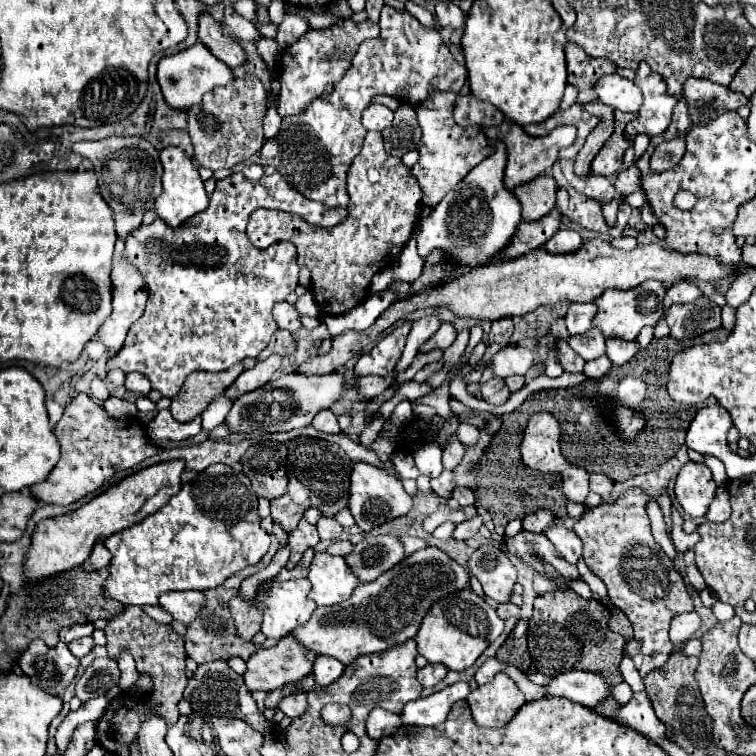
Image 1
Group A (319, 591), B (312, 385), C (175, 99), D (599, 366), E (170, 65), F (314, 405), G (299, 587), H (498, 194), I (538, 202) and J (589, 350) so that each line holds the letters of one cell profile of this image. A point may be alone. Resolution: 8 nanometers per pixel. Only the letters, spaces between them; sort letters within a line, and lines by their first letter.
A
B F
C E
D
G
H
I
J

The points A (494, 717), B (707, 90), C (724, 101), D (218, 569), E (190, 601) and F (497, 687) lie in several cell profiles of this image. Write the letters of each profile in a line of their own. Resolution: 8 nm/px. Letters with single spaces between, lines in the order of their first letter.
A F
B C
D
E

